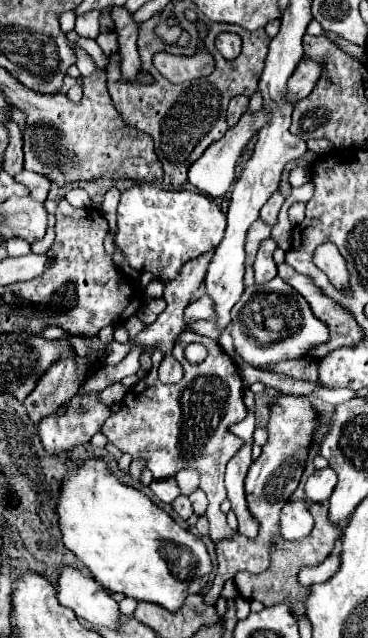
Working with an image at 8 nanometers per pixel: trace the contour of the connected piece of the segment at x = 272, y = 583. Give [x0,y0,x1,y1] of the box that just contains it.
[235,503,341,615]

